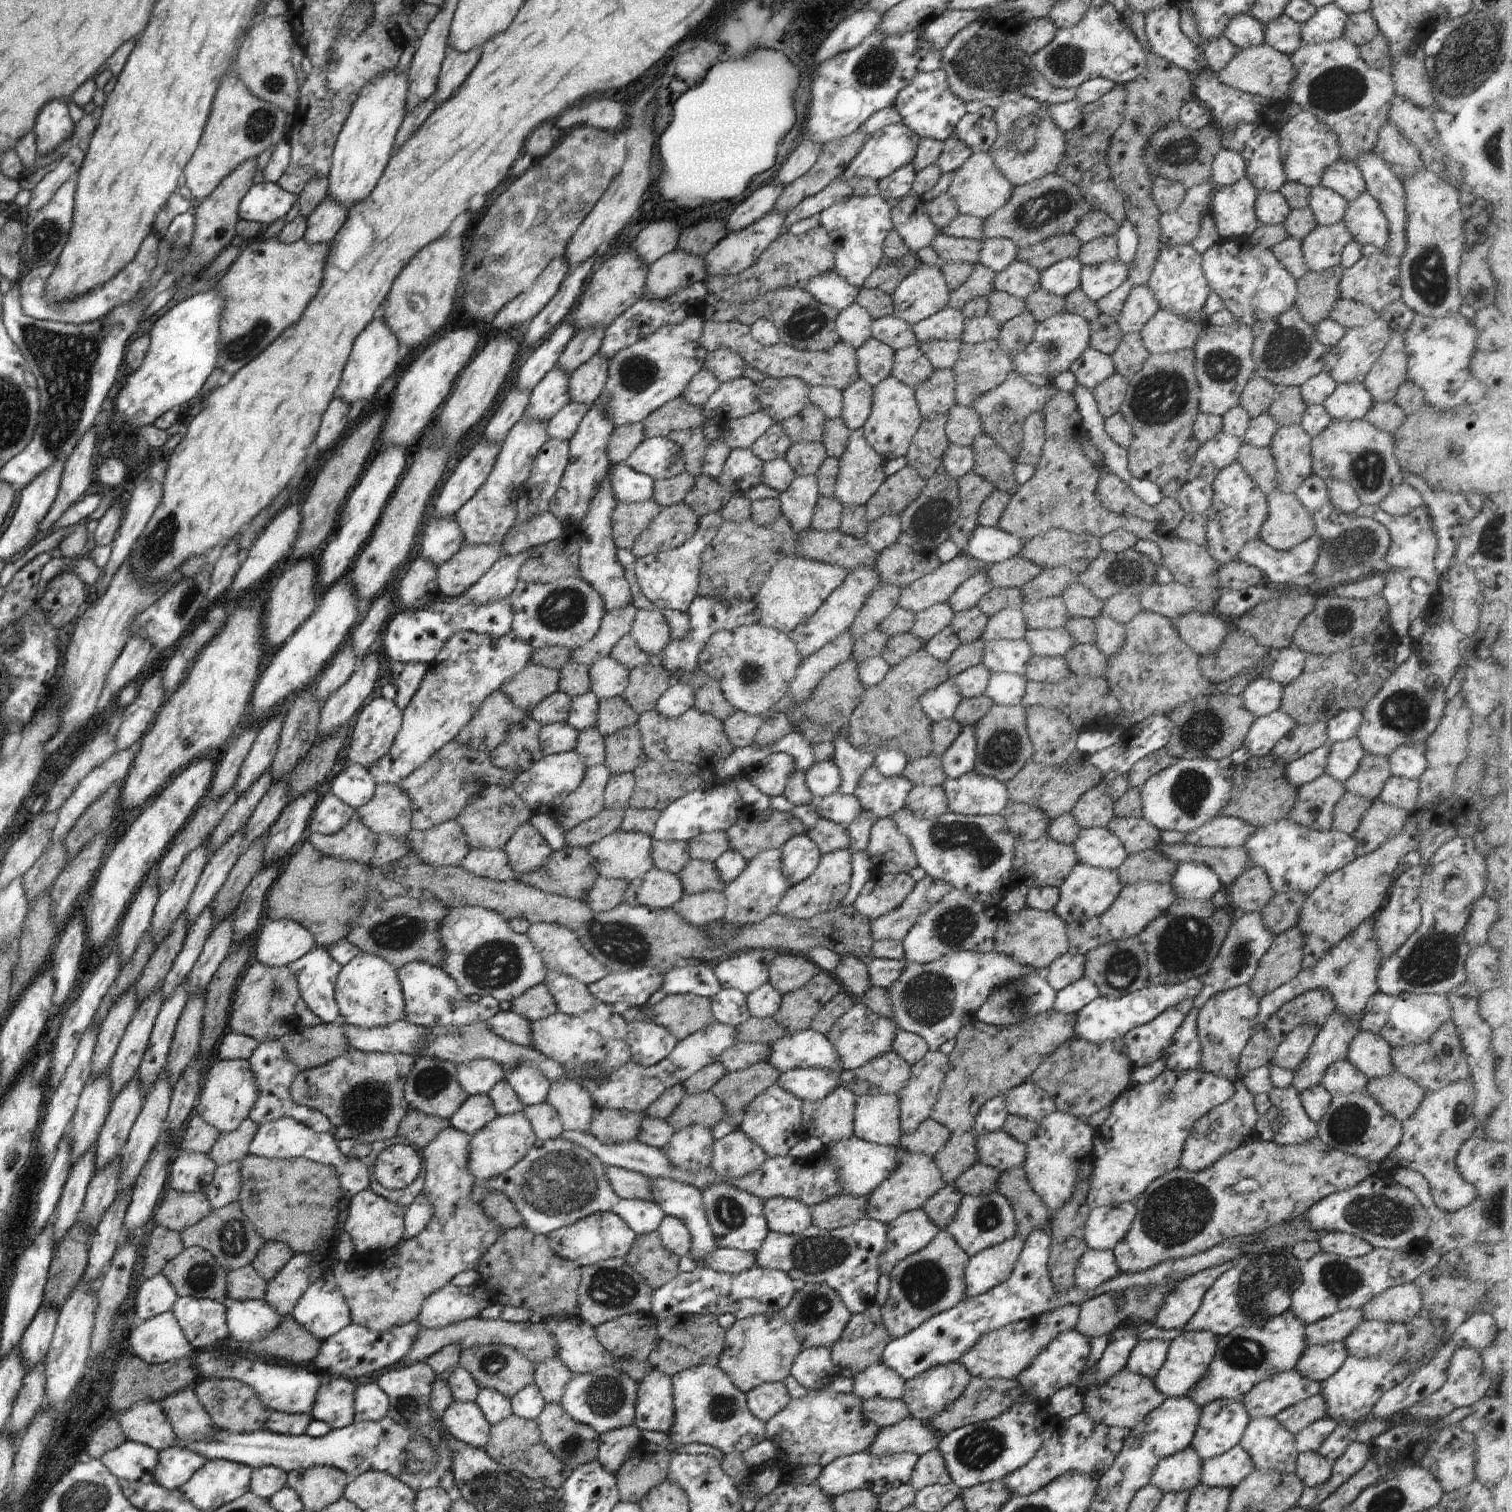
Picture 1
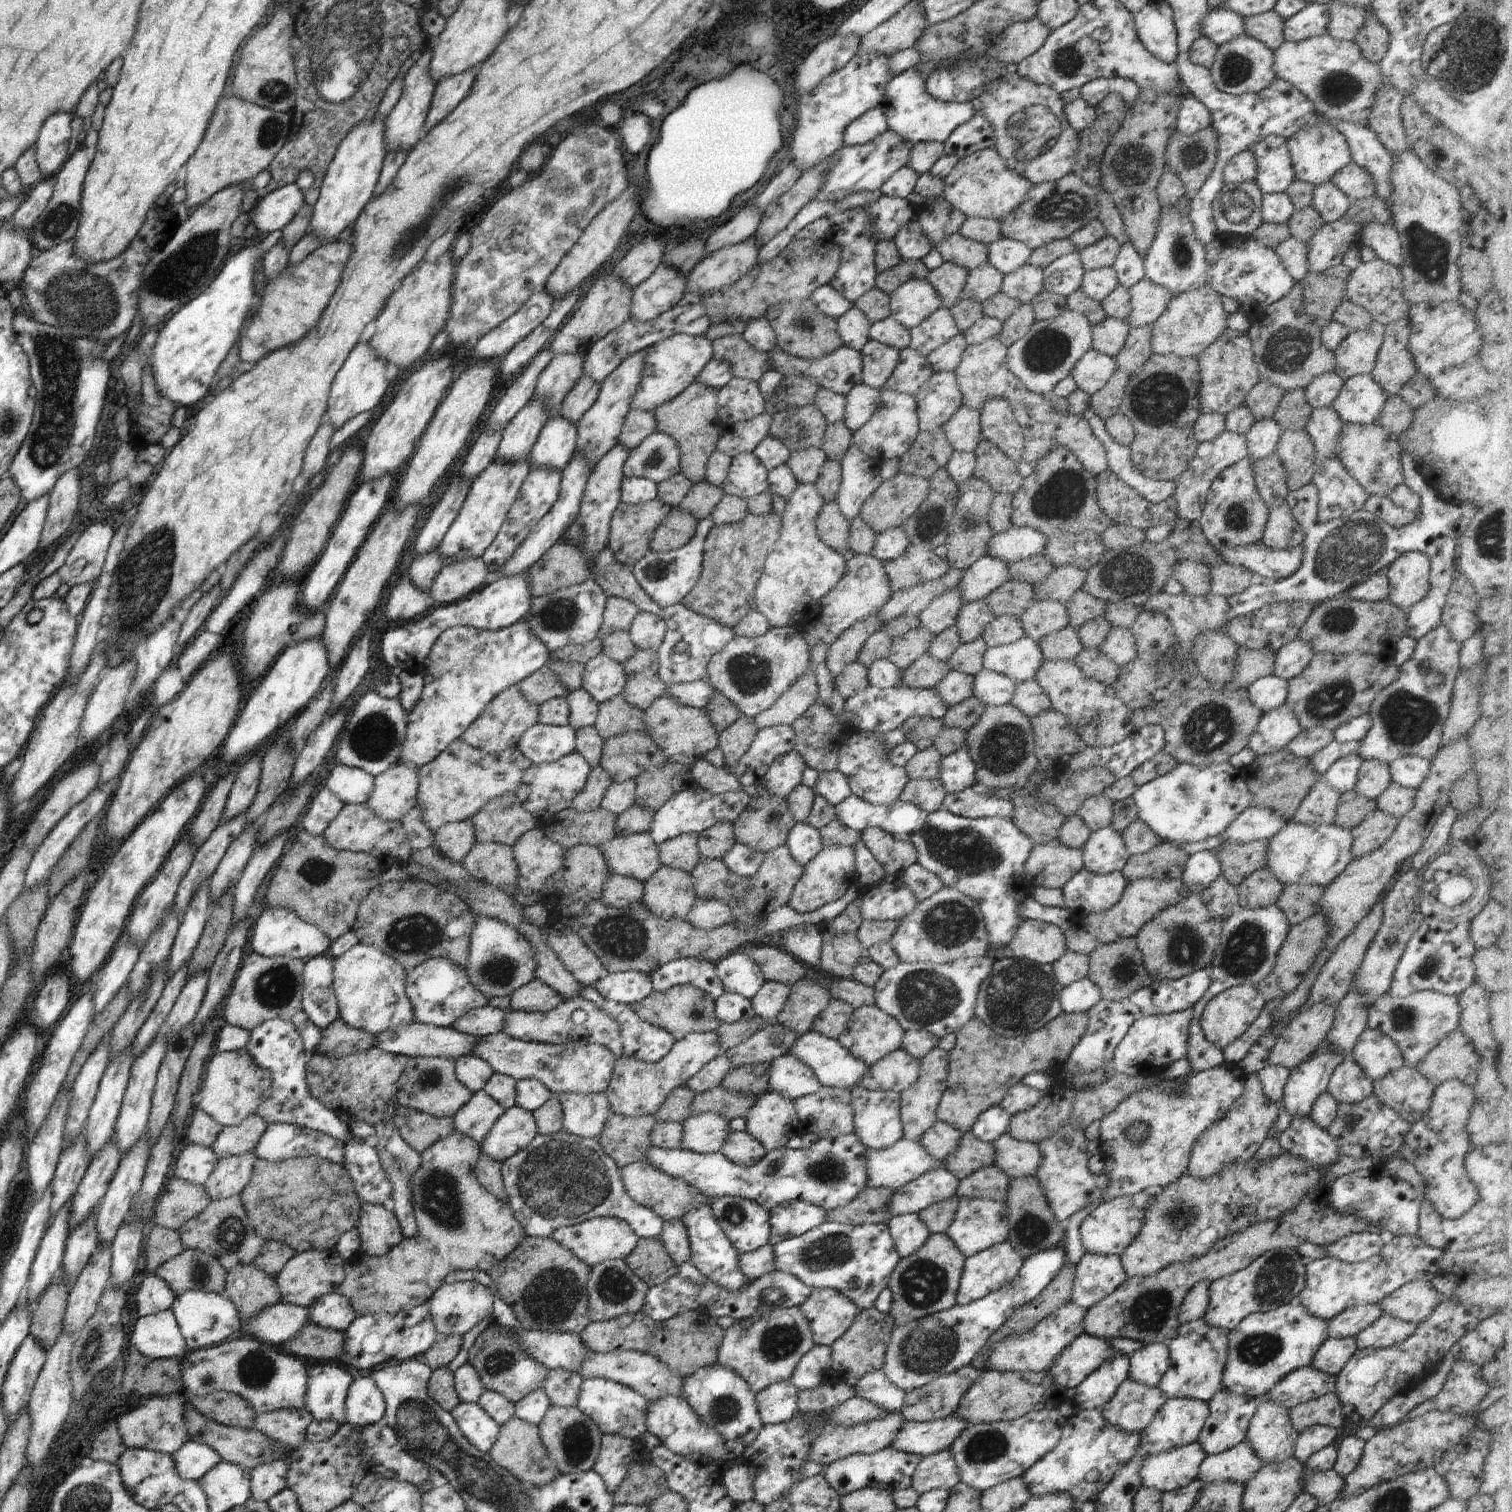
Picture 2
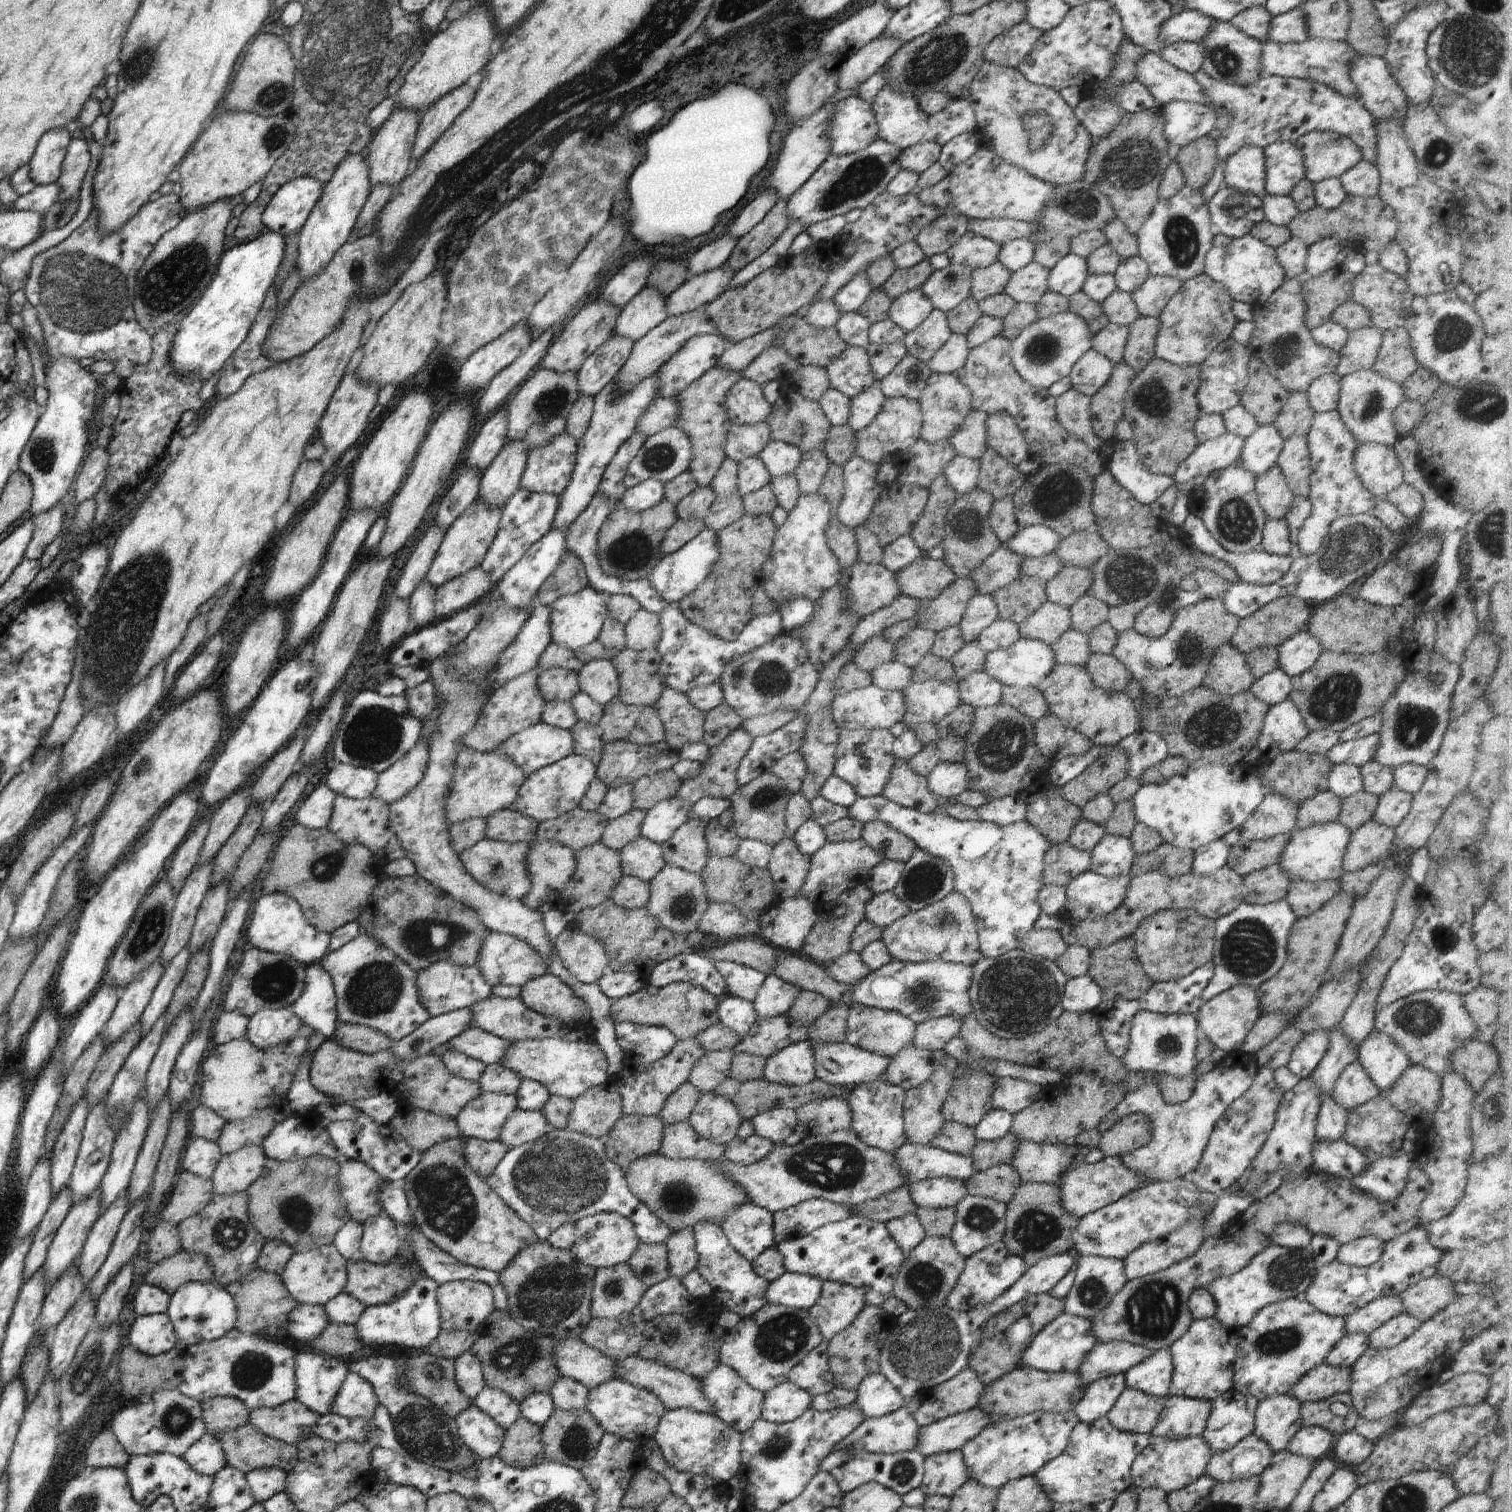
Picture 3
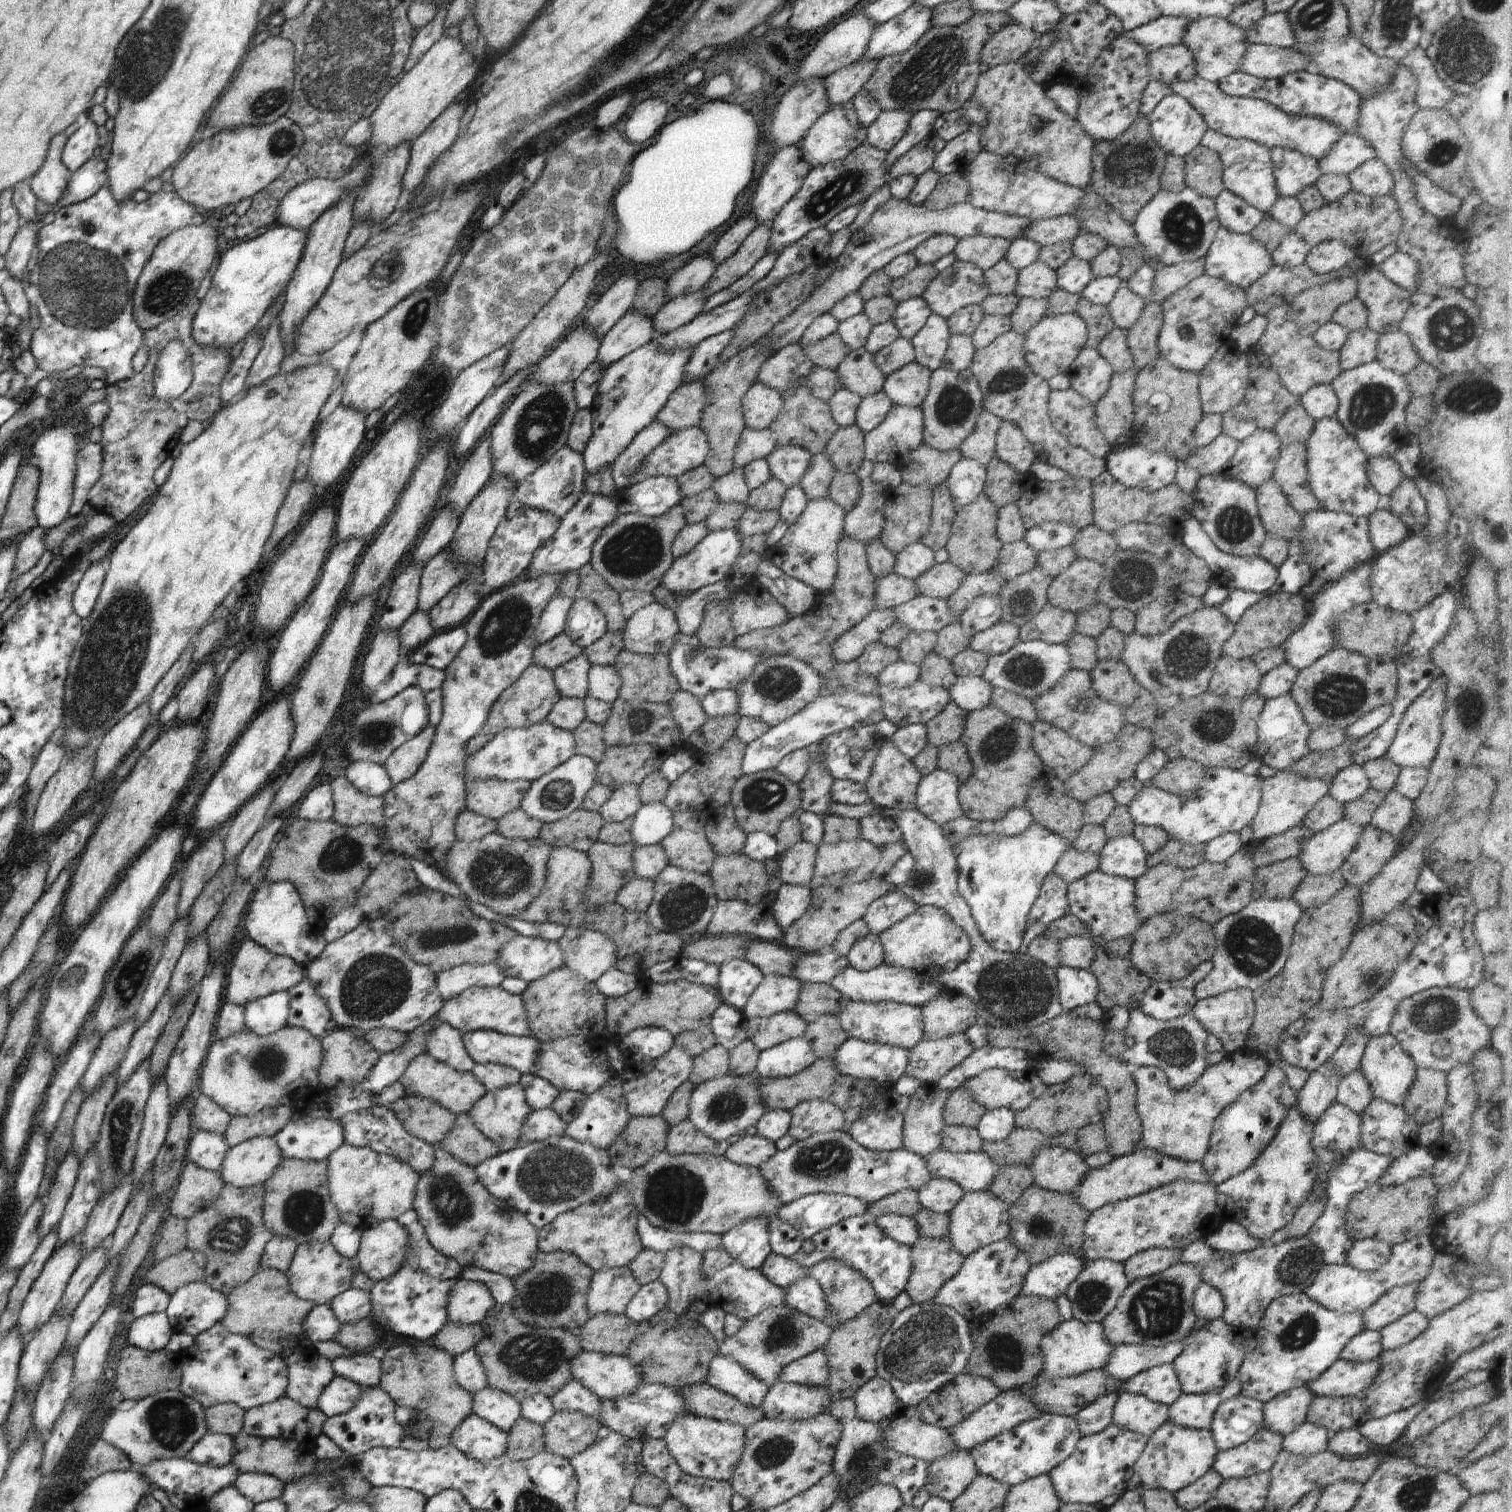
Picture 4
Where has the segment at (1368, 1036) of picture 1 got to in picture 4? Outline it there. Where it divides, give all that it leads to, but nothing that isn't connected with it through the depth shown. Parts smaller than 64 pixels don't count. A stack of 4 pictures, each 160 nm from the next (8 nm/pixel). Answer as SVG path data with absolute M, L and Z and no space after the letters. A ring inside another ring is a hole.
M1386 1033L1368 1039L1361 1058L1360 1070L1369 1082L1373 1096L1377 1099L1402 1105L1407 1092L1413 1085L1417 1069L1416 1063L1410 1058L1410 1055L1405 1053L1405 1050L1402 1050L1394 1035Z

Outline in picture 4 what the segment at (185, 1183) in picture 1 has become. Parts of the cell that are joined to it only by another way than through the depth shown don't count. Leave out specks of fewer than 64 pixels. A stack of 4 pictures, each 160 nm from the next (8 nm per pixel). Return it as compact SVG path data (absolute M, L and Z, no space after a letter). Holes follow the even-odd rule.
M199 1130L189 1138L186 1161L194 1162L205 1170L220 1171L228 1150L228 1144L222 1134Z

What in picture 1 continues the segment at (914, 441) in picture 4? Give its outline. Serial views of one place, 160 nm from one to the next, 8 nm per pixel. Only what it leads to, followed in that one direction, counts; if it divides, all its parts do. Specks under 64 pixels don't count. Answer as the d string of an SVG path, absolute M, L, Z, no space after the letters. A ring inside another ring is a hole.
M890 376L873 386L872 392L872 412L862 428L866 442L886 462L905 456L912 437L923 421L914 390Z

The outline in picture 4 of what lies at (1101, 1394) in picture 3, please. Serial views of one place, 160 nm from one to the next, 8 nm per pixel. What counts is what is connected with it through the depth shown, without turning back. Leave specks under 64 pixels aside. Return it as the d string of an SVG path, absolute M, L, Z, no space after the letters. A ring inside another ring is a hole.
M1116 1391L1100 1395L1078 1411L1075 1419L1083 1436L1096 1434L1113 1422L1113 1408L1118 1397Z

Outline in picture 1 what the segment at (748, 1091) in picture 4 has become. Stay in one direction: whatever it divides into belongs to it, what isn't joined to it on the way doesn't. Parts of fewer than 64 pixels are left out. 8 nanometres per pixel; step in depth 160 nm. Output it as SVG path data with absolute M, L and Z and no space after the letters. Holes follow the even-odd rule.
M690 1125L675 1131L660 1150L673 1167L698 1173L711 1166L714 1141L709 1127Z

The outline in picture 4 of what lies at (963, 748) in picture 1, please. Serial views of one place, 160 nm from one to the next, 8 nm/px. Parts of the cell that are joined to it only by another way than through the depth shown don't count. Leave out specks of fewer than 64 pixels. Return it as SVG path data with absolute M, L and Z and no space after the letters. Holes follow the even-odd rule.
M938 768L921 776L915 792L917 809L940 826L964 815L958 801L959 785L954 774Z

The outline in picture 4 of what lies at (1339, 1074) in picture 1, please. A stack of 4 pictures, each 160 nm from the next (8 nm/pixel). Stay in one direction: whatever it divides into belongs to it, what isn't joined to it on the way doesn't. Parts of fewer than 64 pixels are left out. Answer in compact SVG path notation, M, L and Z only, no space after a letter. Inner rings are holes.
M1360 1068L1341 1077L1336 1097L1340 1104L1361 1115L1373 1097L1369 1082L1364 1078Z

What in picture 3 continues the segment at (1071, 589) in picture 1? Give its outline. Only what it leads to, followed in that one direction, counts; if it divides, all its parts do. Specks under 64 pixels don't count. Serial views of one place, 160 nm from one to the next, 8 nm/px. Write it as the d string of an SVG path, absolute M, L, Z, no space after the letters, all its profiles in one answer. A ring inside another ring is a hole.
M1085 594L1077 598L1076 602L1069 606L1071 612L1071 628L1078 632L1088 634L1095 626L1106 623L1109 613L1109 606L1098 600L1098 598Z

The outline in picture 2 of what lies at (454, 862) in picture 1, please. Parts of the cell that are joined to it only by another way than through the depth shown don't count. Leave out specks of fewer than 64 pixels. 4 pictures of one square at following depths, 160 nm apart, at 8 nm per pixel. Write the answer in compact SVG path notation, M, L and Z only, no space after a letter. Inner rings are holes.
M471 819L451 822L434 831L433 847L458 864L466 858L475 842Z

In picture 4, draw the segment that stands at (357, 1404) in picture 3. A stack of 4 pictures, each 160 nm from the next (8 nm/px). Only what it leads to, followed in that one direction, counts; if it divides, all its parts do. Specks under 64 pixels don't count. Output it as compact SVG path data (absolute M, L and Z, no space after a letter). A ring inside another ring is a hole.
M334 1376L332 1382L318 1396L316 1409L320 1410L327 1418L331 1418L350 1410L358 1402L358 1398L360 1398L358 1384L349 1379Z

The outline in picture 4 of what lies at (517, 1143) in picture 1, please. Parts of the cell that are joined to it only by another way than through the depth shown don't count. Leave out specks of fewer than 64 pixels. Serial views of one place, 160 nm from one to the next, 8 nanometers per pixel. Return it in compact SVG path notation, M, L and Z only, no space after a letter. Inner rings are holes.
M550 1107L530 1111L524 1119L518 1143L543 1141L552 1135L564 1135L567 1124Z

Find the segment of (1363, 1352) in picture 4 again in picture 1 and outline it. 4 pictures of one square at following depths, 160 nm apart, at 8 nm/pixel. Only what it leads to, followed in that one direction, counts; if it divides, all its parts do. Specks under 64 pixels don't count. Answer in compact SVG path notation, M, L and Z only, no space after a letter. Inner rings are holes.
M1342 1341L1307 1346L1294 1370L1311 1381L1321 1383L1338 1372L1347 1358L1347 1350Z

